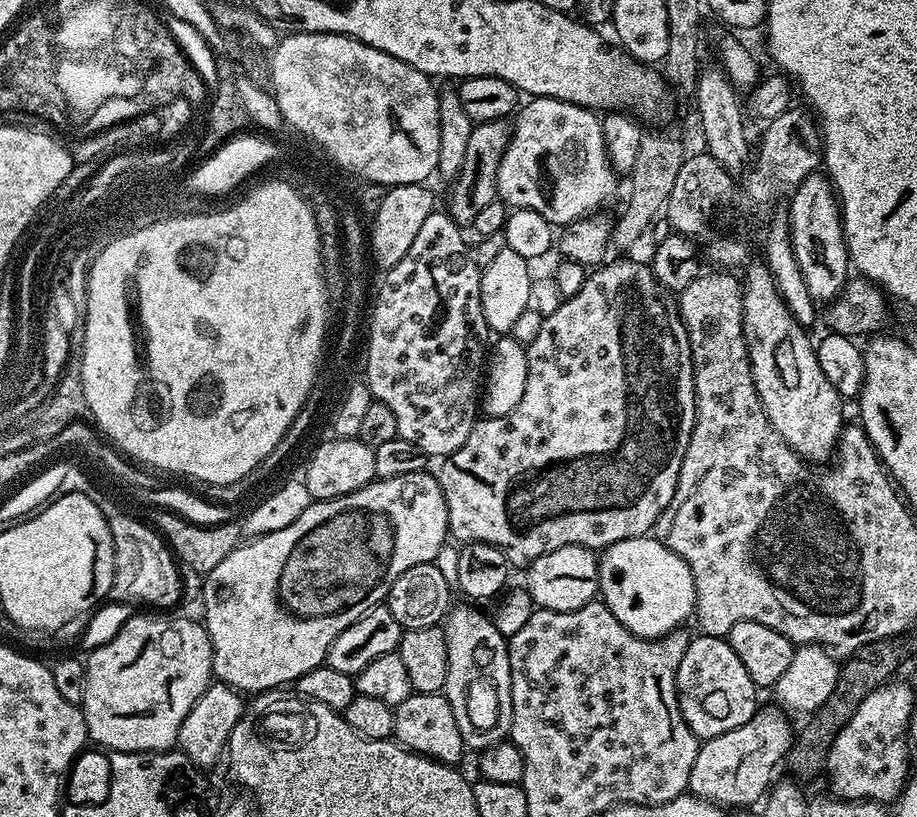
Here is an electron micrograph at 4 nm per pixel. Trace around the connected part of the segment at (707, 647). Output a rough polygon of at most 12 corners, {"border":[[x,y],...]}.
{"border":[[696,634],[676,667],[701,741],[750,722],[756,684],[727,639]]}

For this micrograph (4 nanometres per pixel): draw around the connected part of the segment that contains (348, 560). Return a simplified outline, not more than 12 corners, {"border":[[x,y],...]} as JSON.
{"border":[[430,472],[317,500],[203,577],[213,677],[295,685],[433,563]]}

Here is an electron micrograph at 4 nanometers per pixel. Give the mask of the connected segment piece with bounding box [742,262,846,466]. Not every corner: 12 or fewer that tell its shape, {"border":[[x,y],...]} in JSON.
{"border":[[767,264],[742,276],[744,341],[772,429],[833,459],[845,401]]}

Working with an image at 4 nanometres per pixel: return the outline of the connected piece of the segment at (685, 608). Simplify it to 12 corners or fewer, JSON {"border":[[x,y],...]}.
{"border":[[651,535],[598,559],[602,602],[635,636],[693,619],[690,566]]}

